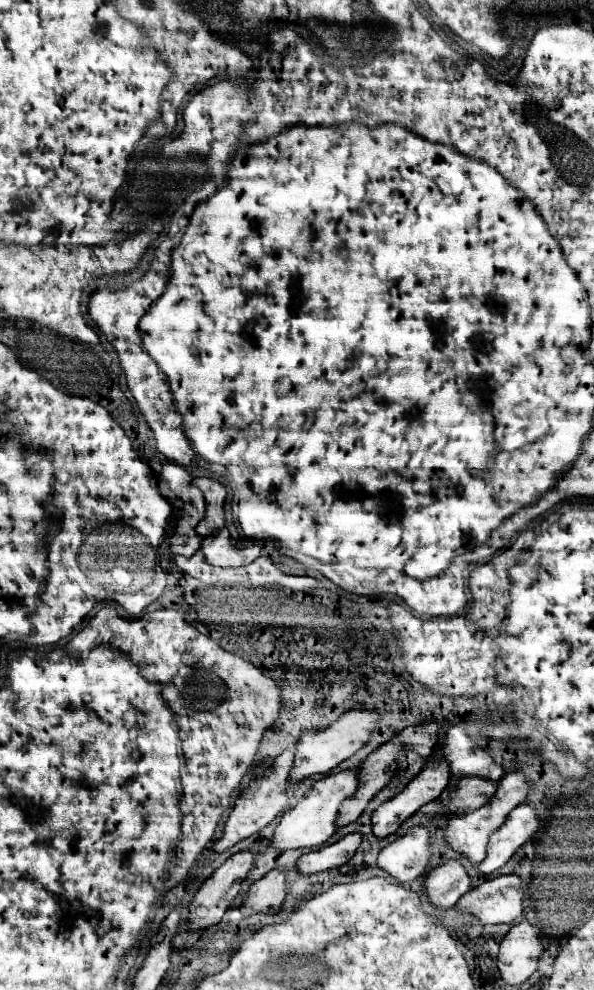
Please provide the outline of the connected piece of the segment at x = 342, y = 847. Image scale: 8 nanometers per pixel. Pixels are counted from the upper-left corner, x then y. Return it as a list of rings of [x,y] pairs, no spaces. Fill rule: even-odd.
[[[354,831],[332,845],[326,845],[318,851],[306,853],[298,861],[298,869],[304,875],[310,875],[310,873],[320,873],[320,871],[332,869],[332,867],[340,867],[346,861],[350,861],[352,855],[358,851],[358,847],[362,845],[362,837],[364,837],[362,833]]]

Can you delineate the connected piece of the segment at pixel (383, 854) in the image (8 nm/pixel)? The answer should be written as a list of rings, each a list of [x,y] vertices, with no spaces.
[[[414,825],[406,835],[386,845],[378,855],[378,865],[398,881],[412,881],[426,873],[432,859],[432,845],[428,837],[430,829]]]

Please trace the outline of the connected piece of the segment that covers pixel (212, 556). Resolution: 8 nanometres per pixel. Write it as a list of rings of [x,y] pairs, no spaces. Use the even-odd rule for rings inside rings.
[[[228,529],[218,531],[216,535],[204,537],[200,551],[206,557],[206,563],[216,565],[216,567],[242,567],[242,565],[254,561],[258,555],[258,547],[252,547],[252,549],[234,547],[230,543]]]

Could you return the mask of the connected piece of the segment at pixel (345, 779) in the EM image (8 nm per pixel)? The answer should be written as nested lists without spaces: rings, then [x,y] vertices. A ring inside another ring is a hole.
[[[342,769],[334,775],[322,777],[320,781],[314,783],[312,791],[298,805],[294,805],[282,815],[274,831],[272,845],[278,849],[302,849],[302,847],[322,845],[338,829],[338,809],[342,801],[354,797],[356,791],[358,791],[358,769]]]

